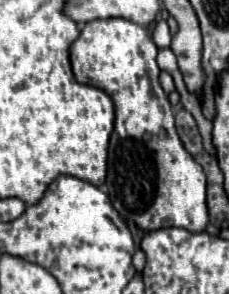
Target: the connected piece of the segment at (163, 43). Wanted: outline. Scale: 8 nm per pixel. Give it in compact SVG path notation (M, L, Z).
M160 20L160 22L156 24L156 30L154 30L154 42L156 42L158 48L168 48L168 46L170 46L172 34L170 34L170 30L168 30L166 20Z

